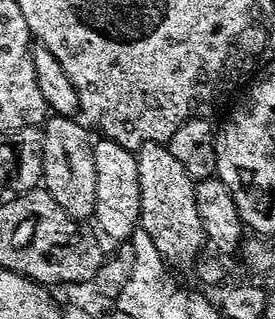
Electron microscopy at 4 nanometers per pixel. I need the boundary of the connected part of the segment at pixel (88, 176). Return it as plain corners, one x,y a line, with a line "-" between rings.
47,116
42,138
44,139
44,171
42,185
50,192
52,199
72,215
72,219
86,223
94,216
96,207
96,159
94,158
94,141
91,130
81,120
74,117

